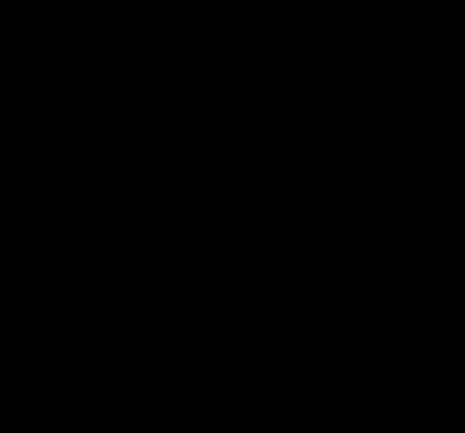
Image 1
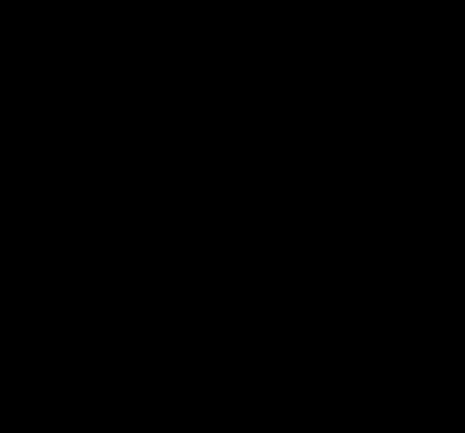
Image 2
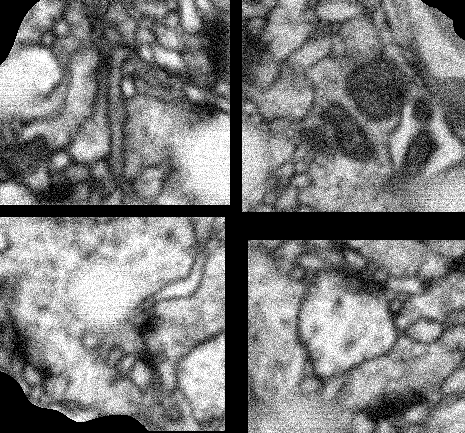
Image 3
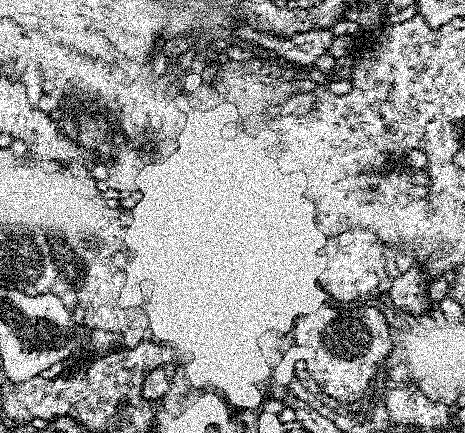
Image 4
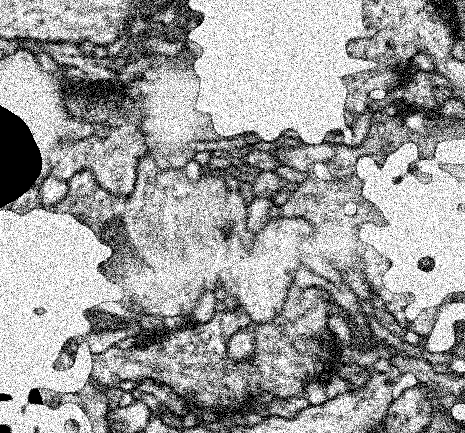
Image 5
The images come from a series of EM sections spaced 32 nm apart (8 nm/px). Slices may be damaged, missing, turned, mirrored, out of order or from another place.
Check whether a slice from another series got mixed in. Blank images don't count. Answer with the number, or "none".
none

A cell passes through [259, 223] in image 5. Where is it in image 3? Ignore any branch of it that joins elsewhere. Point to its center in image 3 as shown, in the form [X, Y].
[315, 262]

